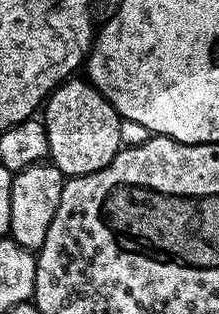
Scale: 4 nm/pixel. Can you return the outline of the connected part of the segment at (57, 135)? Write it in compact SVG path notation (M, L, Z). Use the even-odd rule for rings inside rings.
M68 79L52 91L41 109L41 120L47 136L47 151L50 164L55 165L63 173L64 178L80 177L101 171L117 156L121 148L119 140L123 137L124 122L119 113L86 79Z

